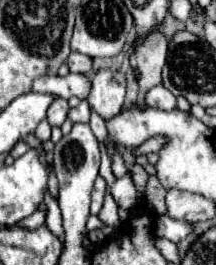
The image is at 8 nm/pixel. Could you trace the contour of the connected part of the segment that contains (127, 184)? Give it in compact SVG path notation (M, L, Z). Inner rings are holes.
M129 173L125 177L121 177L121 179L117 179L109 187L109 191L111 191L111 197L117 201L117 205L123 207L123 209L133 209L139 203L137 191L135 191L135 185L133 185L133 179L131 179Z

